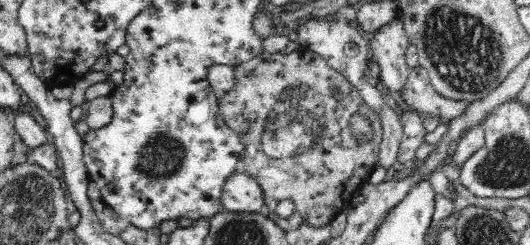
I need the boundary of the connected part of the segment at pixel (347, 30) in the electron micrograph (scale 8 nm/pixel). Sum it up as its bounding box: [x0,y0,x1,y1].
[293,16,383,116]

